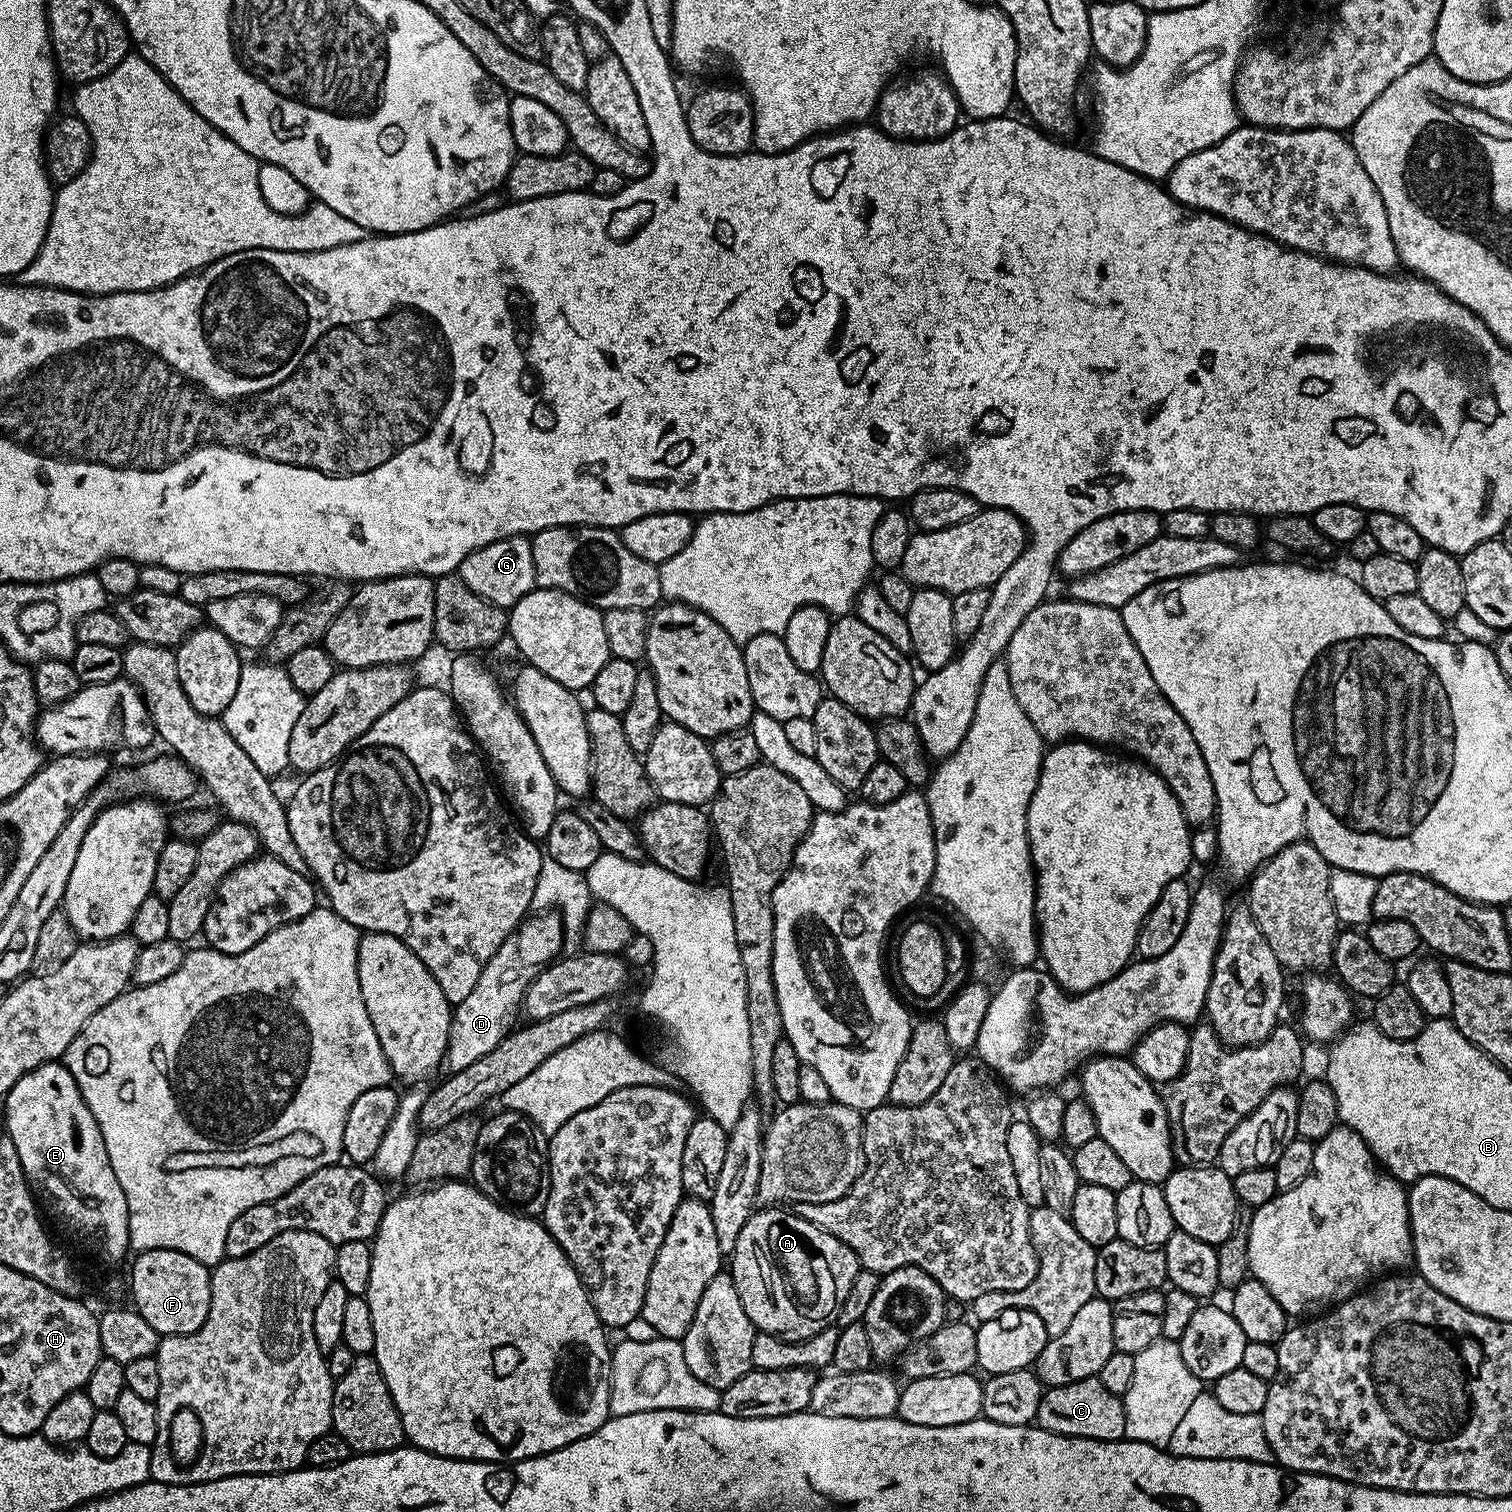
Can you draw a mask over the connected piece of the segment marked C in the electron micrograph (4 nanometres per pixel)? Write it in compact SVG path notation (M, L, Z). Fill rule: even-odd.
M1091 1376L1082 1382L1047 1389L1038 1402L1035 1423L1041 1428L1063 1436L1081 1436L1091 1440L1123 1440L1126 1430L1126 1410L1121 1397L1110 1394L1099 1378Z

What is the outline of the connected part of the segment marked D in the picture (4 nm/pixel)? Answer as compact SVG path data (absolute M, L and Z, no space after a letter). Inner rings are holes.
M555 910L529 915L514 935L502 942L490 962L486 962L482 978L478 978L478 986L474 986L474 990L461 1004L455 1005L446 1057L447 1067L450 1066L452 1072L470 1066L470 1062L478 1062L478 1058L486 1058L486 1054L490 1054L490 1050L494 1050L494 1046L498 1046L498 1042L502 1042L502 1038L513 1031L511 1016L521 1011L530 982L561 955L563 948L564 923Z

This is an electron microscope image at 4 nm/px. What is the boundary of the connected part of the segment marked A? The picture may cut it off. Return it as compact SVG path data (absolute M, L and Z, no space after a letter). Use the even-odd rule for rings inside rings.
M764 1206L753 1211L746 1226L742 1226L742 1234L738 1234L738 1242L734 1242L730 1260L734 1290L738 1290L742 1310L746 1310L746 1318L750 1318L753 1328L790 1342L814 1338L814 1334L835 1321L855 1276L861 1270L859 1258L850 1246L834 1238L834 1234L826 1234L826 1230L806 1222L795 1211L780 1206Z

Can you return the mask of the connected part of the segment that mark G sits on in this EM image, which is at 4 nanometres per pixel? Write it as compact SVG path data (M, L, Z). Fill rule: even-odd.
M507 536L490 546L482 546L470 553L460 563L458 574L474 594L494 602L498 607L510 610L528 592L536 587L534 574L534 550L528 536Z

